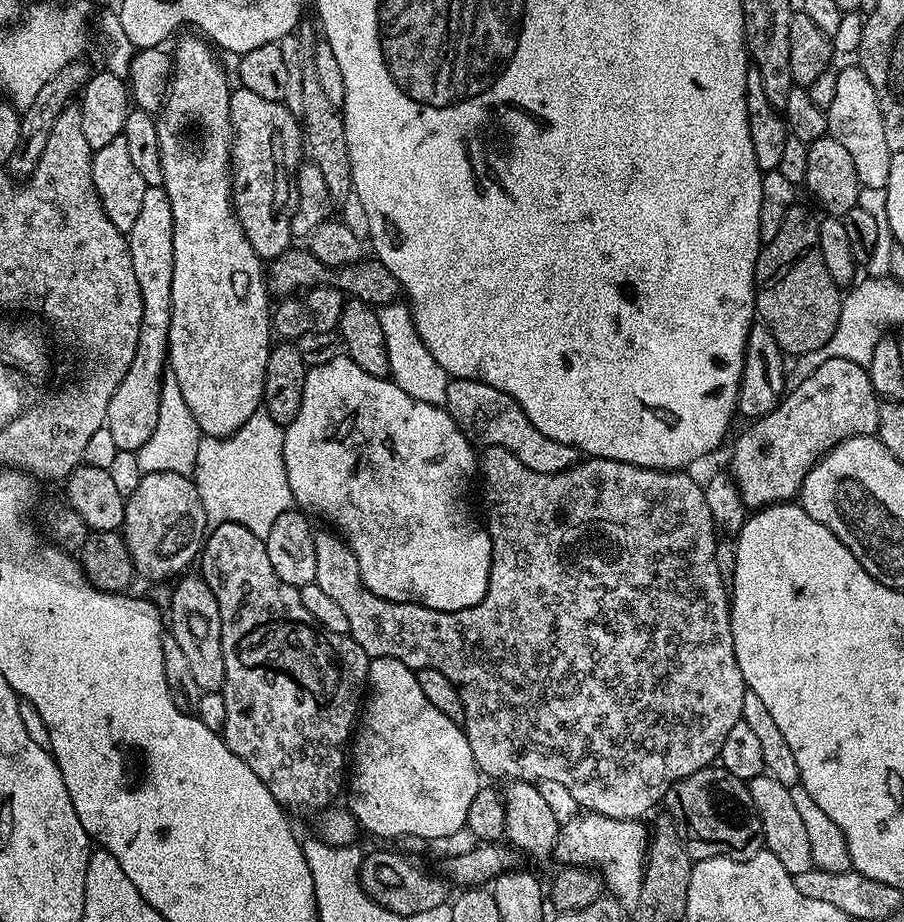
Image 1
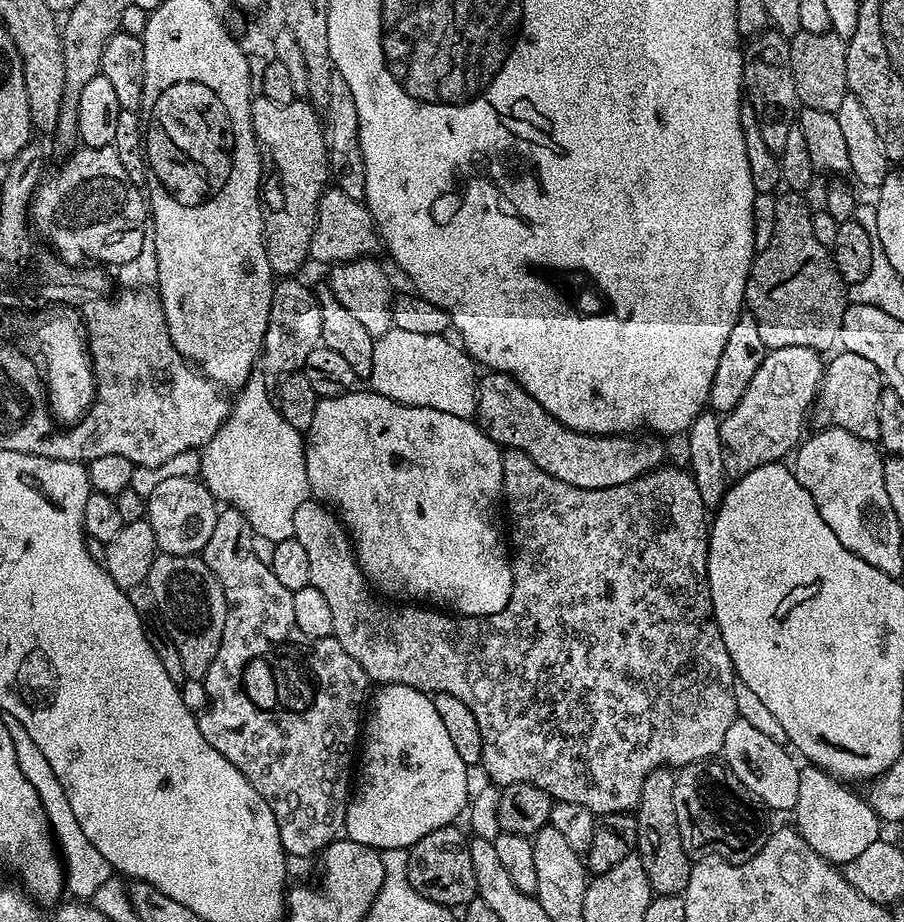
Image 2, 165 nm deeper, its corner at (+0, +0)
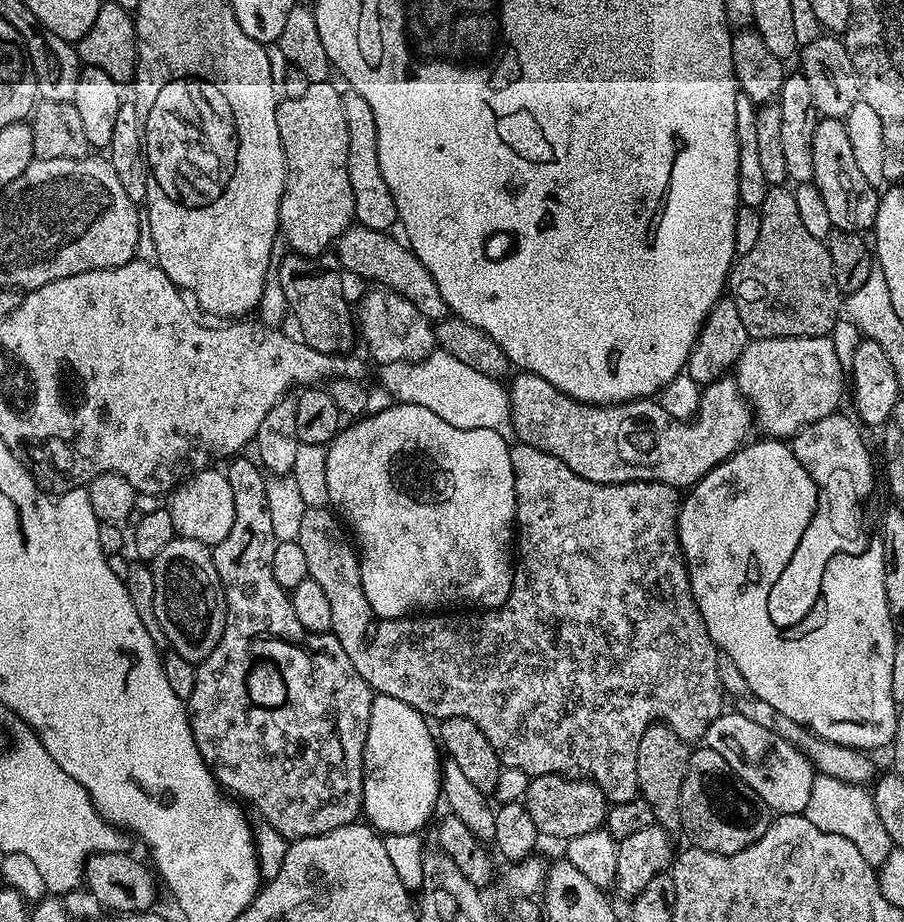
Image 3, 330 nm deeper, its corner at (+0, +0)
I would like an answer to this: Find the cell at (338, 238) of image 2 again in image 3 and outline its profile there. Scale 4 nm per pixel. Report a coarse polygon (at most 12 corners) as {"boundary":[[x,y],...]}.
{"boundary":[[353,223],[336,240],[345,273],[399,292],[427,320],[446,298],[412,249]]}

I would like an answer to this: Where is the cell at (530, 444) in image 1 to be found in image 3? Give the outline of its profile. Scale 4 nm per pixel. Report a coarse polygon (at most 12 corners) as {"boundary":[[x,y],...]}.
{"boundary":[[523,370],[515,439],[595,484],[691,489],[749,439],[731,375],[691,420],[583,404]]}

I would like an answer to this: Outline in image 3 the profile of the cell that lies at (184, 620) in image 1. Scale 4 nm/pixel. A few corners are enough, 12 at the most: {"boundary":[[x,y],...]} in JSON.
{"boundary":[[174,538],[150,561],[154,614],[197,665],[228,615],[212,548]]}

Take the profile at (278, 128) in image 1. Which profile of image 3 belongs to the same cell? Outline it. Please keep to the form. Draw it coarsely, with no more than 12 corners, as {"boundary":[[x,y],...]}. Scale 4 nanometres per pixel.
{"boundary":[[342,92],[276,105],[279,235],[322,256],[351,228]]}

